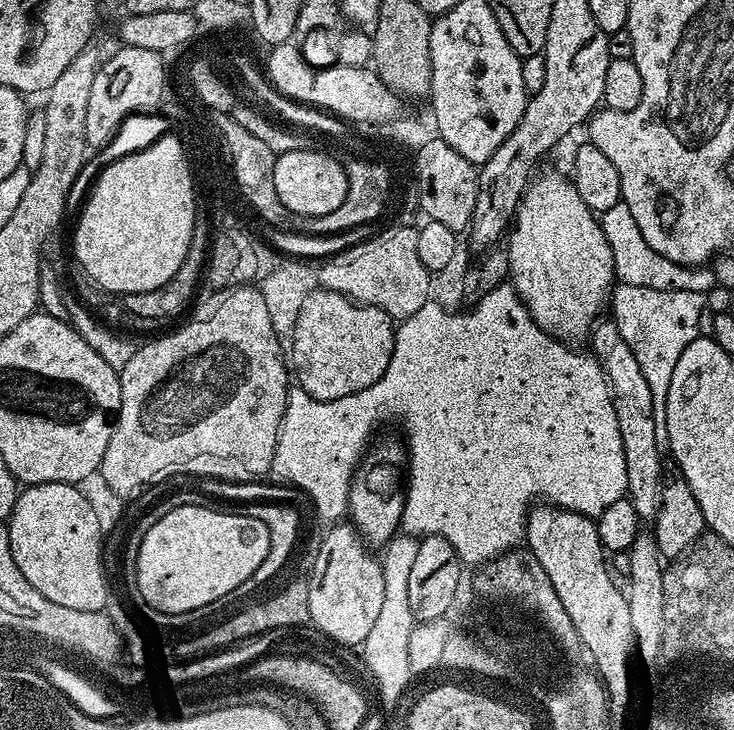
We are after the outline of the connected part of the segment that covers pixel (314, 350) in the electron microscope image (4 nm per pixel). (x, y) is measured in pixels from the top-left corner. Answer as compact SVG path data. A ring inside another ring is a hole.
M322 287L306 294L301 309L298 310L297 324L290 335L292 356L290 352L290 368L294 380L300 383L305 397L313 396L319 400L346 398L346 394L354 394L358 390L366 390L386 374L386 366L390 366L390 354L394 350L396 328L393 317L386 315L381 308L356 304L337 292Z

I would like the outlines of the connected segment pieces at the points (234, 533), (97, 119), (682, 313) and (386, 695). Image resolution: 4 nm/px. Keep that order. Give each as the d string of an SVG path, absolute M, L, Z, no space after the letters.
M202 505L178 506L170 514L163 514L154 522L154 526L143 529L144 537L137 556L137 578L135 591L149 604L149 609L170 614L182 614L190 610L198 610L198 606L206 606L206 602L214 602L214 598L222 598L222 594L230 594L234 586L242 586L250 574L254 574L262 566L266 558L266 534L256 520L235 520L231 514L220 516L214 506Z
M124 46L94 74L94 87L86 102L86 142L89 149L104 148L128 116L147 113L164 96L164 60L161 53Z
M617 283L610 293L610 316L620 328L622 338L632 346L634 358L638 358L638 366L646 374L646 382L650 382L650 394L654 394L654 430L661 442L667 441L666 434L666 394L670 394L670 378L674 374L674 366L678 366L678 358L682 358L682 350L690 346L701 335L700 311L704 308L703 292L691 292L690 290L666 290L646 289L642 286Z
M398 534L383 549L384 556L382 555L380 561L384 576L384 599L378 619L362 645L366 666L378 682L380 698L383 704L390 708L397 707L399 699L407 693L408 685L414 678L408 658L408 643L416 621L410 610L407 583L410 580L410 571L414 566L419 544L415 537Z

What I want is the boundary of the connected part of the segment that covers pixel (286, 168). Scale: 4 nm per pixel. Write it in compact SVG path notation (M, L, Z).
M294 150L277 155L274 166L274 190L282 198L282 206L294 214L316 216L328 214L342 206L347 194L345 165L321 150Z

